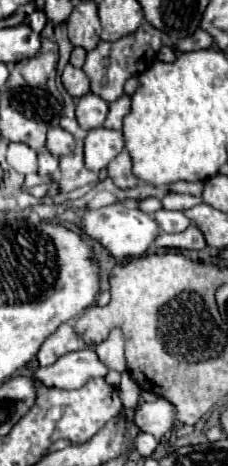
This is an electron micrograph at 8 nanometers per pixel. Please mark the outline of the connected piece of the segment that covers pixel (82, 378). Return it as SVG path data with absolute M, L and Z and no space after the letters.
M81 348L61 356L55 364L39 368L33 376L45 386L55 388L81 388L89 378L105 376L107 368L99 362L95 350Z

